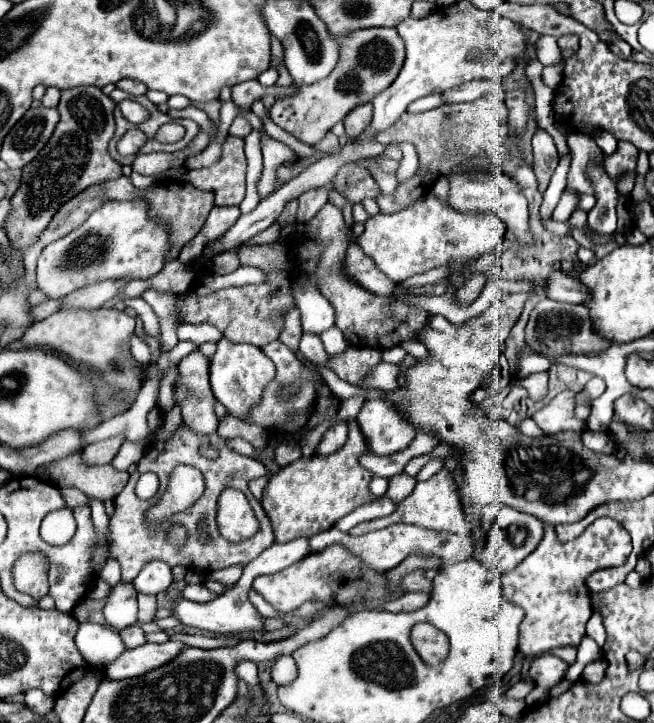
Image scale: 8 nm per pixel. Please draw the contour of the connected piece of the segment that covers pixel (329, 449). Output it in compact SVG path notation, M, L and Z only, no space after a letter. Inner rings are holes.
M338 422L336 426L332 426L320 440L318 448L316 448L316 454L320 456L330 456L334 454L336 450L340 450L344 444L346 444L346 438L348 438L348 424L346 422Z

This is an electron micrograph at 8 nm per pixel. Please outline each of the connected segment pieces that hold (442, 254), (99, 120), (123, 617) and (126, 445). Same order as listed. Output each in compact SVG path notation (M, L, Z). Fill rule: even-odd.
M424 194L424 198L416 200L416 204L412 204L412 208L400 210L396 214L376 214L372 218L366 220L366 230L356 238L358 246L376 262L376 266L394 282L394 284L402 284L404 280L422 274L426 270L432 270L436 266L454 262L454 272L458 272L468 260L478 258L486 252L490 252L492 248L496 248L502 238L504 238L504 226L500 224L500 220L492 214L462 214L456 212L450 206L444 206L434 194Z
M76 86L62 90L58 104L60 124L36 160L22 168L22 186L12 198L14 210L4 224L4 230L8 230L8 238L12 240L12 246L16 246L20 258L22 250L34 244L38 234L48 226L60 204L92 184L122 176L122 166L108 154L108 142L114 136L114 106L116 104L112 104L112 100L98 86Z
M120 580L112 588L112 592L104 604L104 616L106 616L106 622L116 630L136 624L138 604L136 604L136 590L134 590L132 582Z
M125 441L120 448L120 452L116 454L116 458L112 460L112 464L114 464L114 466L116 466L120 471L128 470L128 466L130 466L130 464L138 463L143 457L146 444L146 441Z

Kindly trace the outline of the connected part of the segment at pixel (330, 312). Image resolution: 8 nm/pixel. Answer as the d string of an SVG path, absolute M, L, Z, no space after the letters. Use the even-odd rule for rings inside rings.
M312 284L294 288L294 302L300 310L302 330L312 334L322 334L330 326L334 326L334 308L320 294L320 290Z

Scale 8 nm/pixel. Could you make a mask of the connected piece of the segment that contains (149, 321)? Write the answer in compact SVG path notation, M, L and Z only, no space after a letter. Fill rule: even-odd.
M142 298L126 300L126 304L138 312L138 316L140 316L142 322L144 322L144 330L146 330L150 336L156 336L156 338L158 338L158 336L160 336L160 328L158 328L158 318L156 318L154 310L152 310Z

